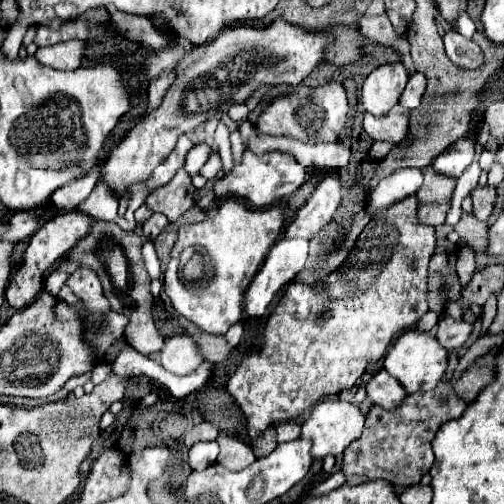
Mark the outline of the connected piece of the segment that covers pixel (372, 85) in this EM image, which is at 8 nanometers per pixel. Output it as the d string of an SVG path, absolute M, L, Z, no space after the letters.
M389 63L377 67L363 83L363 107L375 117L389 113L407 85L407 71L401 63Z

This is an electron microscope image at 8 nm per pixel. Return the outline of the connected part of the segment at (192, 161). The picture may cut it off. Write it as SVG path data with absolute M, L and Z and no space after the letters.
M197 143L191 147L191 151L187 153L187 161L185 161L185 169L189 171L189 175L199 173L199 169L205 165L209 153L211 153L211 147L207 143Z

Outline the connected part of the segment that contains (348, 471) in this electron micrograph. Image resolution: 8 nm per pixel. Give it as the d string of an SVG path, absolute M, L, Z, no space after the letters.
M439 383L433 391L415 393L405 399L405 403L391 411L385 411L383 407L375 405L365 421L365 431L361 439L353 441L343 459L343 473L347 475L349 485L359 485L365 481L375 481L375 479L385 479L393 485L409 487L421 481L425 473L429 473L433 465L433 451L431 451L431 441L439 427L451 419L459 419L461 413L465 411L467 403L457 399L449 383Z

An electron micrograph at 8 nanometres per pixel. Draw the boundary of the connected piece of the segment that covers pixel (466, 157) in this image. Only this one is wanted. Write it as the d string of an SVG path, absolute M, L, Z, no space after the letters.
M461 137L457 143L447 147L439 157L433 159L433 171L457 179L475 157L475 141L471 137Z

